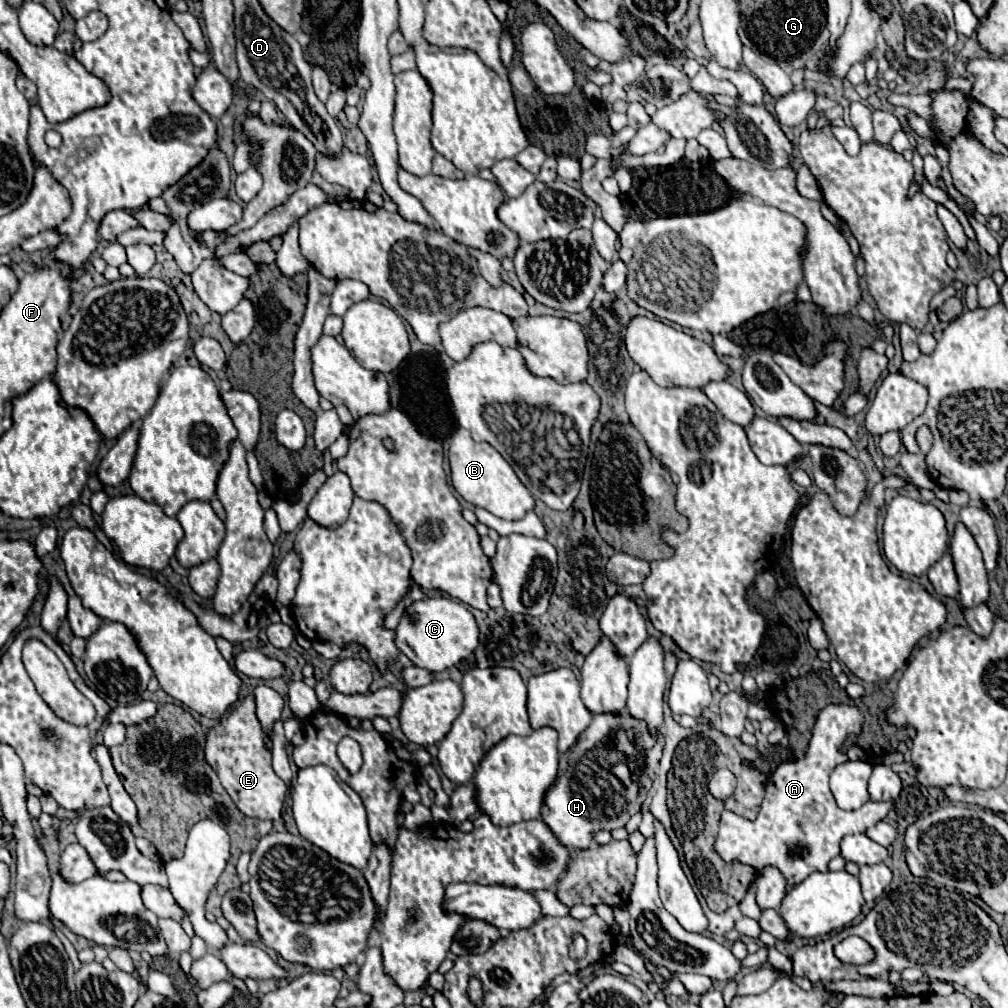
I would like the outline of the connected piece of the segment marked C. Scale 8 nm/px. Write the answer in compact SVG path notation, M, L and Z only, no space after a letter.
M429 596L407 606L395 630L395 646L405 652L415 666L431 672L443 672L445 668L455 666L467 658L477 644L479 628L473 614L467 610L467 606L443 596Z

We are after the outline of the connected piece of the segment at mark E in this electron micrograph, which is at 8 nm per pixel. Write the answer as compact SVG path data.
M247 694L241 704L207 732L205 760L215 770L219 782L235 802L235 806L249 818L277 822L285 798L285 782L273 772L271 766L271 736L261 726L255 714L255 696Z

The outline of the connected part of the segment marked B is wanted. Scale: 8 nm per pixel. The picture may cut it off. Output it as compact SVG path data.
M457 428L451 436L449 444L449 466L451 466L451 484L453 488L473 506L481 506L491 514L505 520L519 520L525 512L533 510L533 496L515 476L513 468L505 462L505 458L485 442L473 442L471 434L465 428Z

